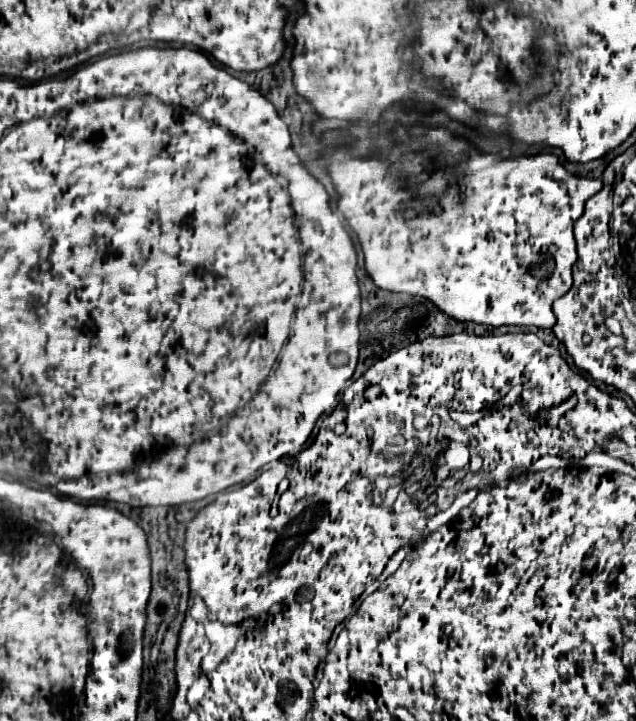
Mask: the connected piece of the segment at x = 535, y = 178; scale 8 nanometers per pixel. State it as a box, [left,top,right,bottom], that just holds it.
[324,139,602,327]

